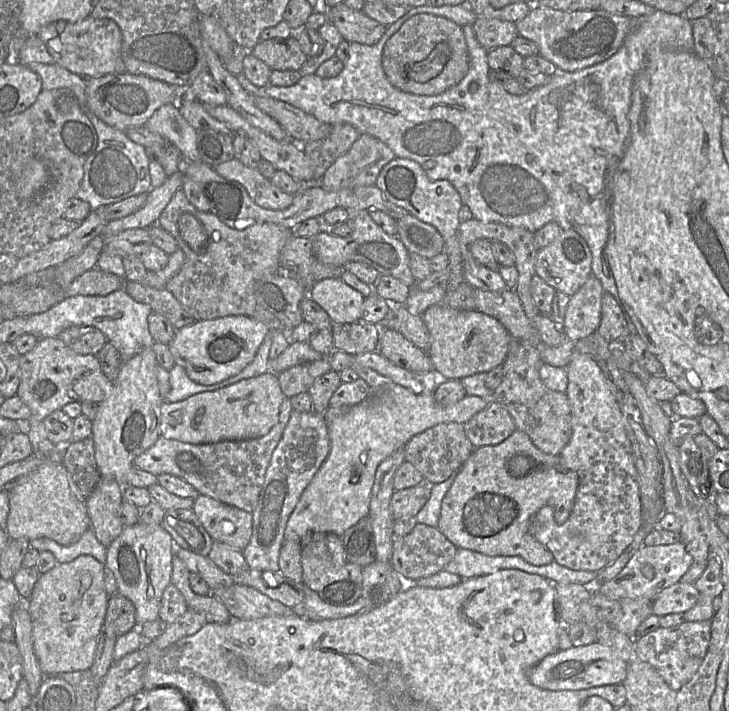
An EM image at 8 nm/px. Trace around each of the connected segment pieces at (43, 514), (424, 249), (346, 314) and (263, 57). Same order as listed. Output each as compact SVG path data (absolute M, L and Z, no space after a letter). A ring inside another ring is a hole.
M43 463L8 491L9 515L6 533L11 540L49 538L60 545L77 542L90 527L86 502L74 493L63 463Z
M407 212L397 221L397 237L410 253L430 259L445 251L445 242L439 231Z
M326 278L312 284L309 296L329 315L334 324L352 323L362 318L365 297L341 278Z
M296 34L289 38L260 40L250 52L271 70L279 71L300 71L308 59Z

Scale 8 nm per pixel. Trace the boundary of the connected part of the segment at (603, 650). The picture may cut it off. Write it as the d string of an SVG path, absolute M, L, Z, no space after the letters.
M597 642L573 646L546 656L528 671L528 679L544 690L582 690L591 687L622 684L627 674L627 663L614 649Z

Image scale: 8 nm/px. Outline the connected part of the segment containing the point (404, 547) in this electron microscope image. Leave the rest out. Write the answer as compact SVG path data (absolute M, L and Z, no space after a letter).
M417 523L410 533L395 538L391 565L404 580L416 581L443 570L454 558L457 550L458 548L437 527Z

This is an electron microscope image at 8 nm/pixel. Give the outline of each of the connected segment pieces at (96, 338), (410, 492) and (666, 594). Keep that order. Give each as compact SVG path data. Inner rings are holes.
M70 327L57 338L69 349L82 355L96 355L107 342L105 335L96 328Z
M423 482L417 486L394 491L391 498L391 511L394 519L416 516L431 495L431 483Z
M679 581L655 595L652 599L652 612L657 616L684 613L696 605L699 595L693 584Z

